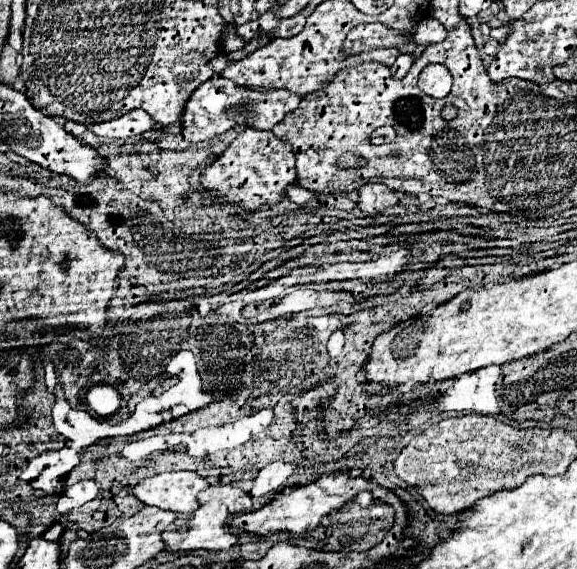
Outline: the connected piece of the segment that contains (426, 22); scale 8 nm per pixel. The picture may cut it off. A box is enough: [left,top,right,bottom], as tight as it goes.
[414,18,446,46]

